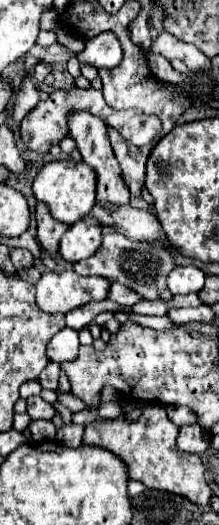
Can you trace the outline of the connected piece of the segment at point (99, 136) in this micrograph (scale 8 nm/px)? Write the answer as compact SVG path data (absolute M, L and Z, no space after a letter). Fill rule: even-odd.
M71 113L69 115L69 135L75 139L77 149L83 157L85 163L89 163L91 167L95 167L97 175L99 175L99 183L97 183L97 201L103 207L109 205L129 205L129 189L121 179L121 167L113 155L113 149L109 145L109 137L107 137L107 125L103 119L91 115L91 113Z

